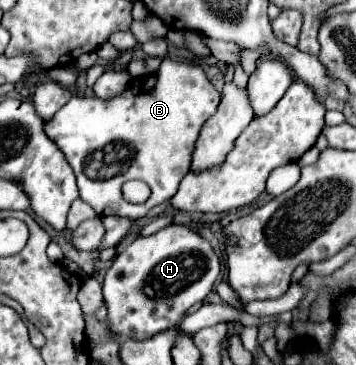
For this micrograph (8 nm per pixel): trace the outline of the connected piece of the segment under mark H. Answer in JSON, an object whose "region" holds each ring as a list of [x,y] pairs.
{"region":[[[171,223],[149,237],[137,237],[105,273],[103,297],[111,331],[143,339],[179,325],[183,313],[207,297],[219,273],[221,261],[211,243],[187,225]]]}

